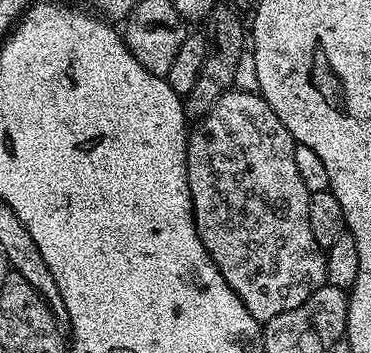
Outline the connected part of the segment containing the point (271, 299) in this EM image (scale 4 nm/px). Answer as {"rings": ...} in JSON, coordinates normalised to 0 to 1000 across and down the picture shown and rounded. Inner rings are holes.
{"rings":[[[644,255],[609,258],[563,306],[555,326],[528,346],[536,351],[528,360],[523,351],[512,363],[504,385],[504,510],[515,538],[526,646],[563,717],[563,728],[574,728],[574,751],[585,751],[596,785],[606,785],[606,796],[617,796],[617,819],[628,819],[628,830],[639,830],[639,841],[650,841],[660,875],[671,875],[671,887],[682,887],[687,904],[717,909],[747,898],[747,887],[768,887],[776,875],[801,875],[801,864],[811,864],[849,822],[881,802],[881,776],[876,773],[881,728],[873,703],[860,700],[854,683],[844,683],[844,649],[833,649],[833,558],[838,544],[822,535],[822,513],[811,513],[811,490],[801,490],[795,391],[784,385],[779,365],[768,365],[768,354],[757,354],[757,331],[747,331],[747,320],[736,320],[725,286],[714,286],[709,272],[685,255],[677,255],[679,261]]]}

